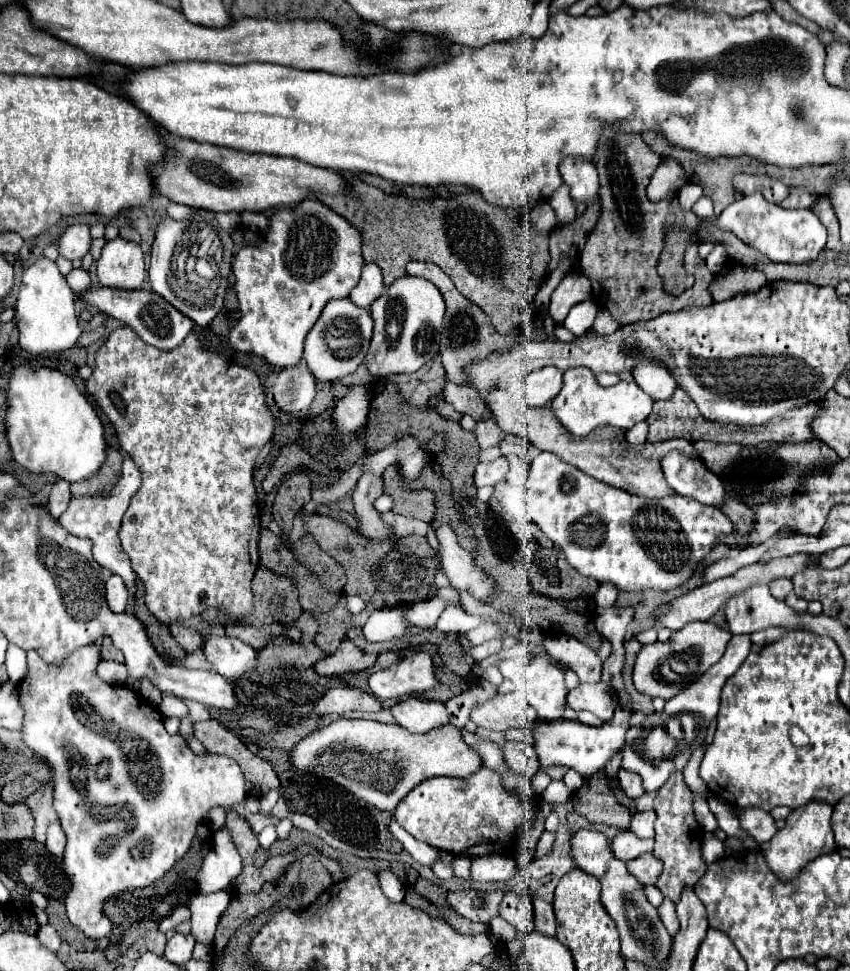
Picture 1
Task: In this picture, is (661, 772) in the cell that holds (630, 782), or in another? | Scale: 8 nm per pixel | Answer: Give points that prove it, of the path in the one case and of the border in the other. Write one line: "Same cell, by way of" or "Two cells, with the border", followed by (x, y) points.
Two cells, with the border (622, 768), (626, 769), (627, 771), (632, 771), (633, 773), (638, 773), (642, 777), (642, 786), (646, 792)

